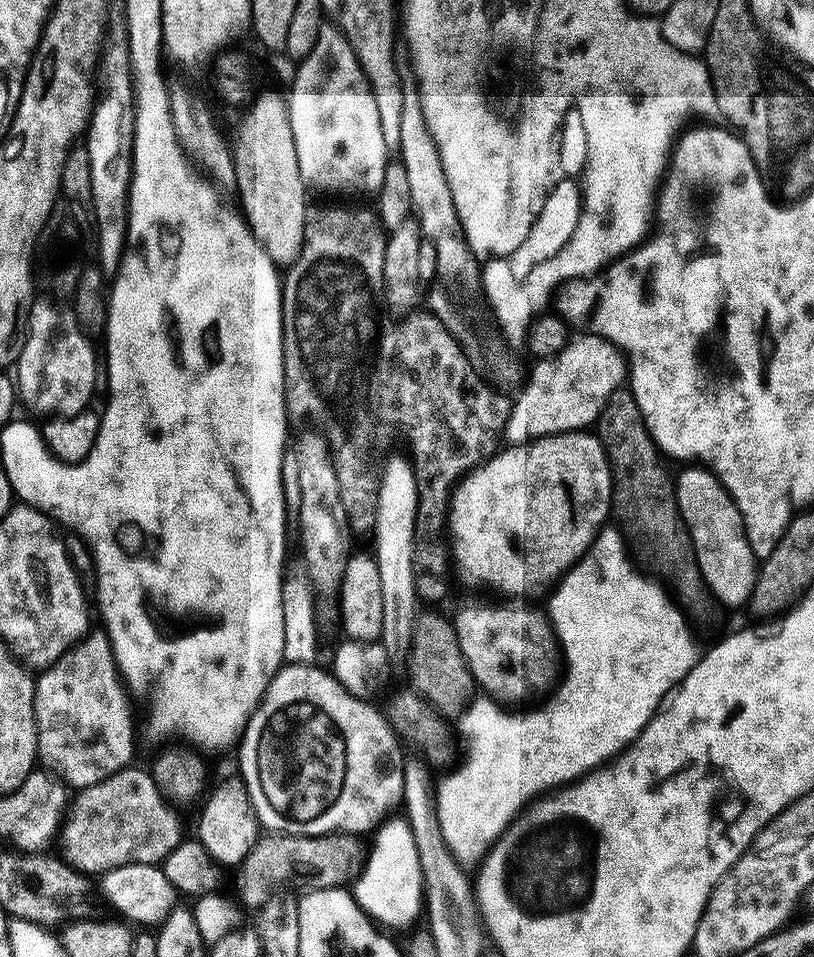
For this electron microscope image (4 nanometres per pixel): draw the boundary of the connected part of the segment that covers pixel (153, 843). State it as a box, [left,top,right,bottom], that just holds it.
[62,767,182,874]

